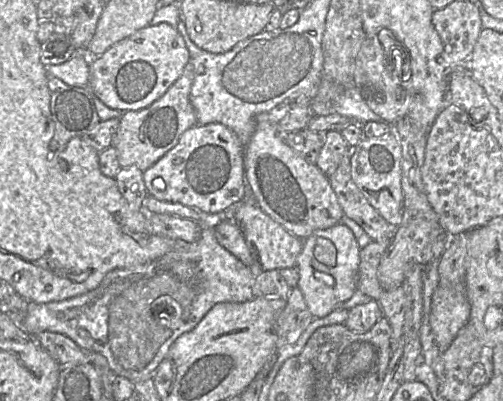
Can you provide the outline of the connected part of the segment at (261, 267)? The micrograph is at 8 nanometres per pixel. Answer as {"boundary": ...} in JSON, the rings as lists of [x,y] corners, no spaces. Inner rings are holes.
{"boundary":[[[246,198],[232,206],[235,206],[234,222],[242,230],[253,258],[250,270],[254,277],[267,270],[296,267],[303,240],[274,221],[260,208],[254,198]]]}

